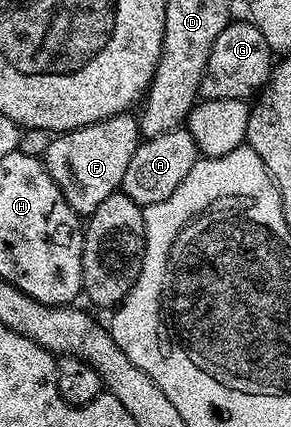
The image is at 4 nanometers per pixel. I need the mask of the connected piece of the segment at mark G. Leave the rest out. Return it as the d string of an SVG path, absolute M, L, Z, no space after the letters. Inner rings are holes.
M250 19L232 20L231 24L225 27L225 31L217 35L213 51L209 51L209 63L201 79L199 96L204 101L213 99L247 101L254 98L270 81L272 68L273 51L269 43L265 43L265 35L257 31L257 27Z

